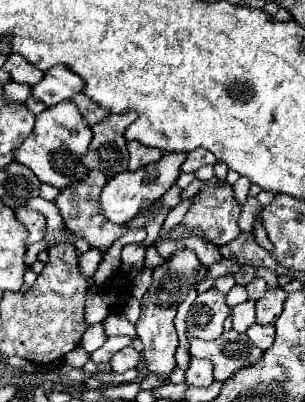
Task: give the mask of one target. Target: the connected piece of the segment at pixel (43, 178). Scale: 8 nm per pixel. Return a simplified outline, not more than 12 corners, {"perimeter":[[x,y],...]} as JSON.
{"perimeter":[[74,102],[36,118],[14,160],[64,190],[88,176],[92,138]]}

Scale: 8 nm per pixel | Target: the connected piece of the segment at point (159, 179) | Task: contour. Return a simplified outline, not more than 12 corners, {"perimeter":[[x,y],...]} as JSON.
{"perimeter":[[184,152],[106,182],[100,210],[126,224],[174,186]]}

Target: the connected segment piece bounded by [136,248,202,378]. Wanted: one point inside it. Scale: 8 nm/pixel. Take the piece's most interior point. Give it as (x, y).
(171, 282)

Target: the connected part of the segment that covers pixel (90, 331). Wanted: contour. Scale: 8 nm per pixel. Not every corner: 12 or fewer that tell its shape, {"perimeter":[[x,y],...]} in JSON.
{"perimeter":[[102,323],[87,328],[80,346],[89,354],[107,340]]}

